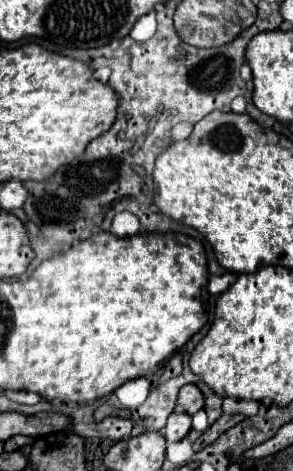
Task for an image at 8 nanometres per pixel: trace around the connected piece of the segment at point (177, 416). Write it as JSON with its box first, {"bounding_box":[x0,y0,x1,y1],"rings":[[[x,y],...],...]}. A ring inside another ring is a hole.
{"bounding_box":[164,413,192,443],"rings":[[[172,413],[164,427],[164,437],[168,443],[180,441],[190,433],[190,429],[192,429],[192,417],[188,413]]]}

